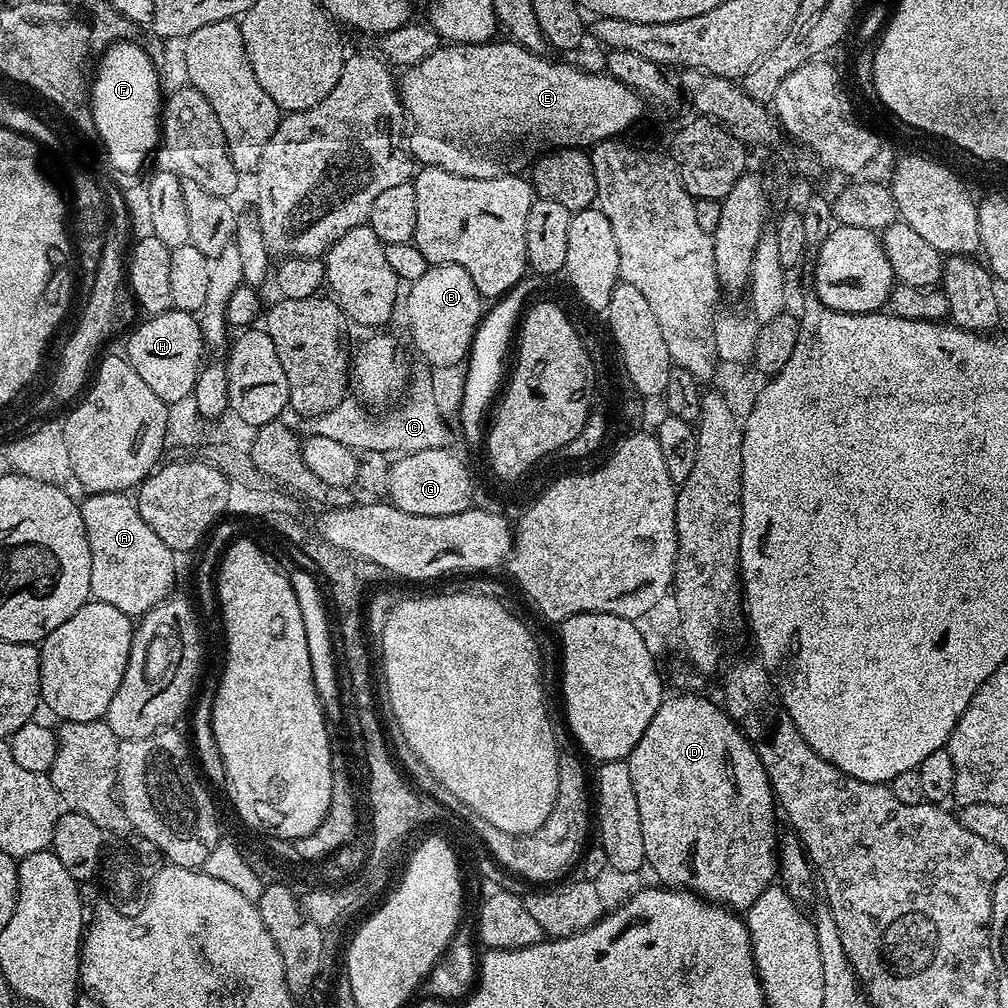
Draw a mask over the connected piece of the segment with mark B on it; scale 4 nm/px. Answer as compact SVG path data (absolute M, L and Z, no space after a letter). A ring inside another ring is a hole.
M434 264L427 270L426 274L422 274L422 278L411 281L406 288L406 296L408 292L408 332L412 335L412 344L420 351L420 356L428 364L433 364L436 368L452 368L455 364L463 365L468 359L468 352L472 348L472 339L476 333L476 328L482 319L482 297L479 290L474 286L474 278L470 278L470 274L466 274L466 270L462 270L462 266L454 266L453 264Z

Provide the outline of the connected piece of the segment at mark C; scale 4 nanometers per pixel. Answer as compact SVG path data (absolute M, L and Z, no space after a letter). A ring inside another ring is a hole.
M420 376L415 380L416 377L407 385L406 395L403 399L392 406L397 406L397 408L389 407L387 409L389 412L385 416L375 416L374 413L367 412L367 410L372 410L365 407L359 399L344 399L338 406L334 406L334 410L315 417L315 435L331 438L334 442L342 442L342 446L351 448L357 453L403 454L431 448L448 448L450 444L448 442L448 424L444 421L443 414L440 413L436 392L426 377Z

